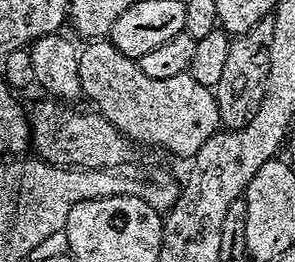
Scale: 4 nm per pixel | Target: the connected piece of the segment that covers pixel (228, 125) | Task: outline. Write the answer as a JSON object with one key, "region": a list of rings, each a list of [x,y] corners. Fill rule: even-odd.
{"region":[[[263,20],[248,28],[248,32],[230,38],[224,73],[212,88],[218,109],[218,121],[227,130],[243,130],[256,108],[260,108],[260,100],[264,100],[268,76],[268,48],[272,44],[273,27],[273,21]]]}

